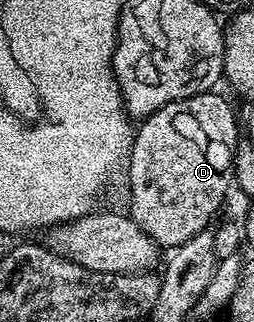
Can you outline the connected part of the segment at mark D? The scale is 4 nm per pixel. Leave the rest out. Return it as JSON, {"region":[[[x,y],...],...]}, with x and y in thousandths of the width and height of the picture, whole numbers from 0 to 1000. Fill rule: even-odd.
{"region":[[[862,283],[799,286],[776,298],[748,304],[717,304],[701,317],[669,317],[654,329],[638,329],[606,354],[563,363],[567,385],[531,401],[520,425],[520,457],[496,488],[496,512],[504,509],[504,609],[520,618],[520,649],[512,668],[520,686],[531,689],[551,711],[591,736],[610,758],[626,758],[634,773],[689,776],[713,770],[732,752],[748,752],[748,739],[764,739],[764,727],[780,727],[799,708],[823,705],[850,671],[850,655],[882,634],[882,606],[898,596],[898,581],[917,581],[917,463],[921,438],[933,432],[929,416],[929,348],[862,298]]]}

